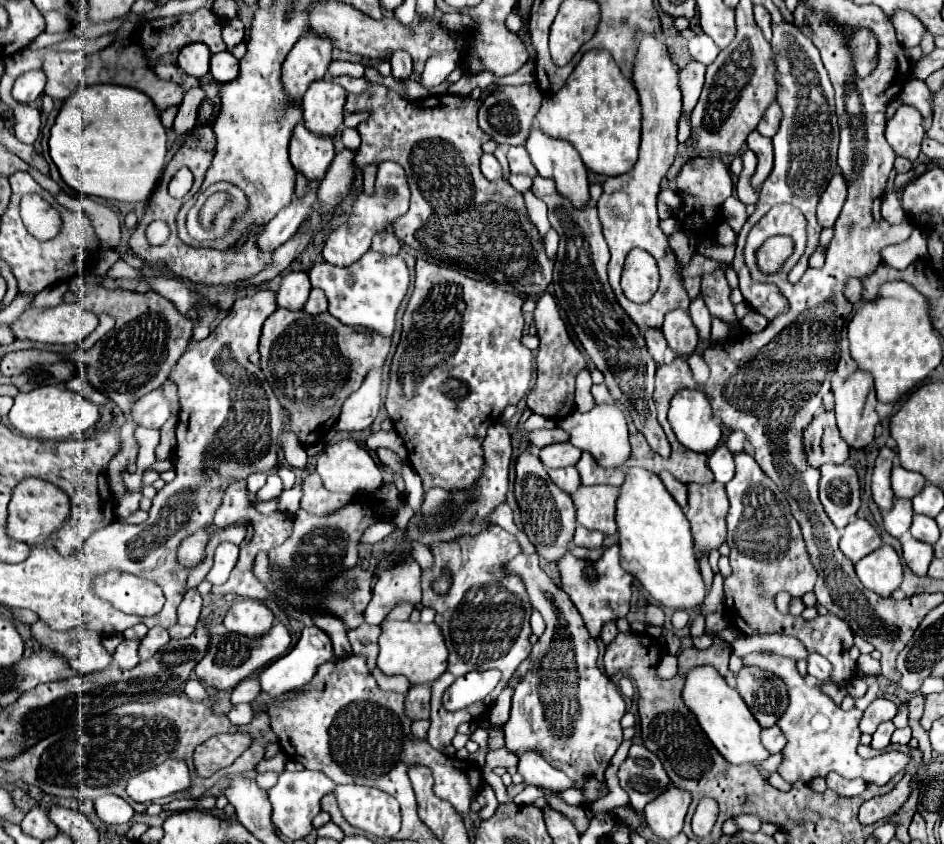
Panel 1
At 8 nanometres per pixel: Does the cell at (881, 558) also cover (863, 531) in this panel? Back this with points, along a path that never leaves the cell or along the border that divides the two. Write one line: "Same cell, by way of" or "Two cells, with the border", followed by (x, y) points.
Two cells, with the border (855, 564), (859, 563), (860, 559), (863, 559), (866, 555), (879, 549), (883, 544)

